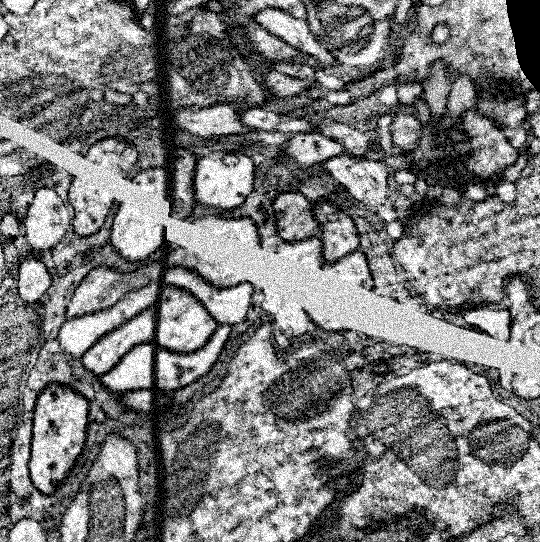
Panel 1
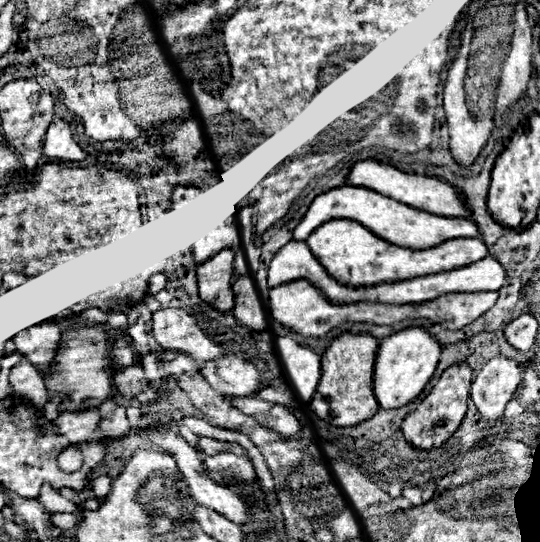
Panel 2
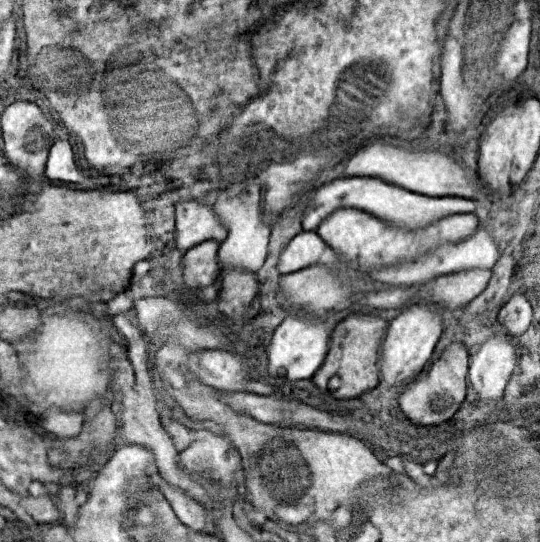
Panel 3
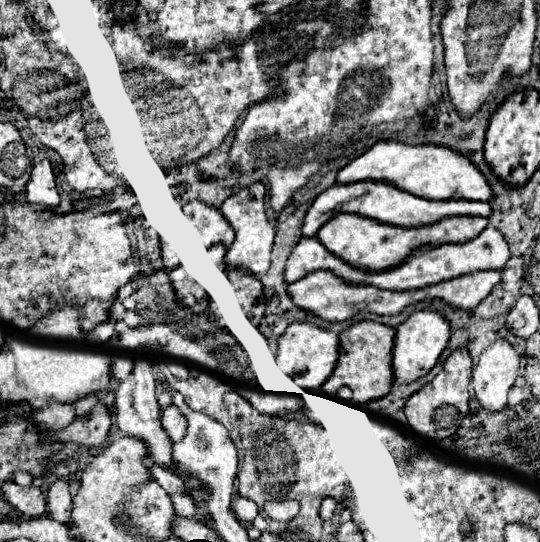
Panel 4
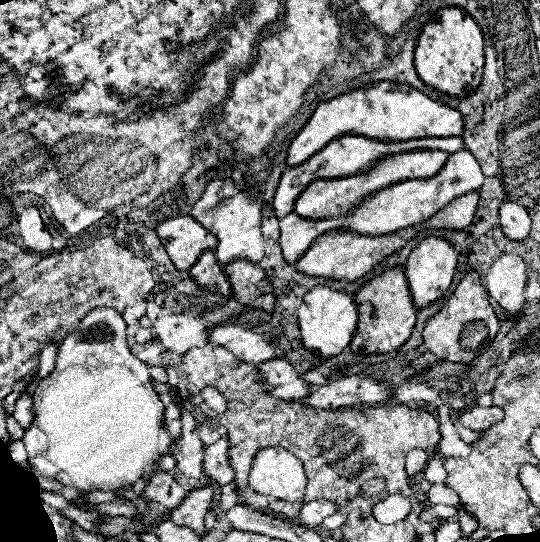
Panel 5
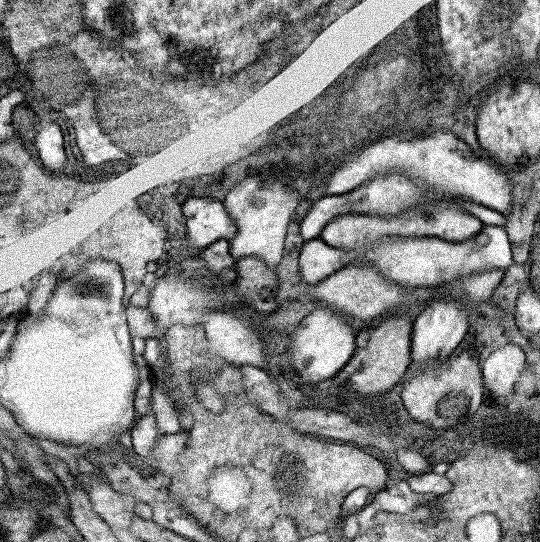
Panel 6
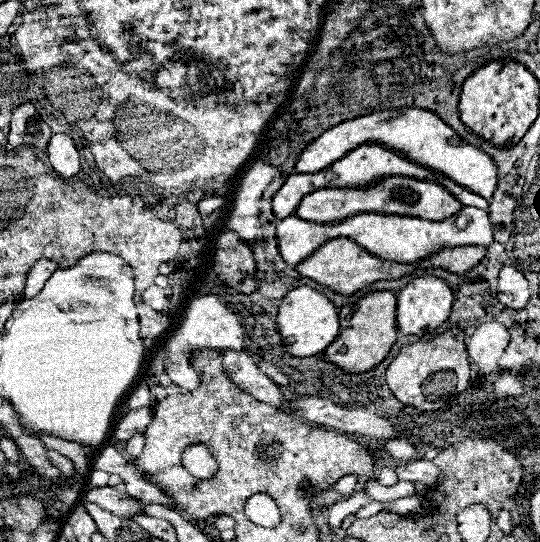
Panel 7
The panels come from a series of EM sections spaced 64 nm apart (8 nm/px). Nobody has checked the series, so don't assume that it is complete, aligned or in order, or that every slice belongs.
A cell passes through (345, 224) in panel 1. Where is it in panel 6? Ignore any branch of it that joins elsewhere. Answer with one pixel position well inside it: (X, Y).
(220, 263)

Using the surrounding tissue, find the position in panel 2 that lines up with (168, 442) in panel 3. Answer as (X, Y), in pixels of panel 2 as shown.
(188, 450)

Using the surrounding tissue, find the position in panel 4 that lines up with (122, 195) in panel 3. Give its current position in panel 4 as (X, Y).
(104, 217)

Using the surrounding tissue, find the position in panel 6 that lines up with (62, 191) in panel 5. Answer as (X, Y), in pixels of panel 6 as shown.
(91, 121)

